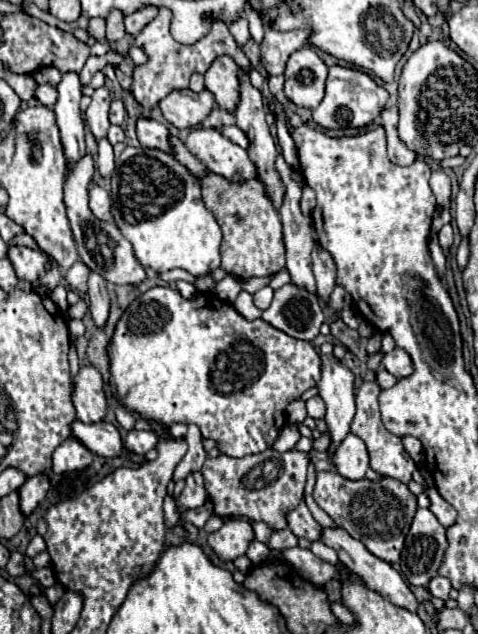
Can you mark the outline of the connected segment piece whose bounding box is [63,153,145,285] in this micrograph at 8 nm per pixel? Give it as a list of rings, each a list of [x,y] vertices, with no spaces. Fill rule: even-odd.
[[[85,153],[81,159],[67,163],[65,169],[65,207],[67,207],[67,219],[69,219],[69,227],[73,231],[75,243],[77,243],[77,251],[81,261],[95,273],[99,273],[101,277],[105,277],[109,283],[117,283],[117,285],[137,285],[145,279],[145,271],[141,267],[141,263],[135,259],[133,247],[131,243],[121,235],[119,227],[109,221],[103,223],[99,219],[95,219],[95,215],[89,209],[89,183],[95,177],[95,159],[93,155]]]

